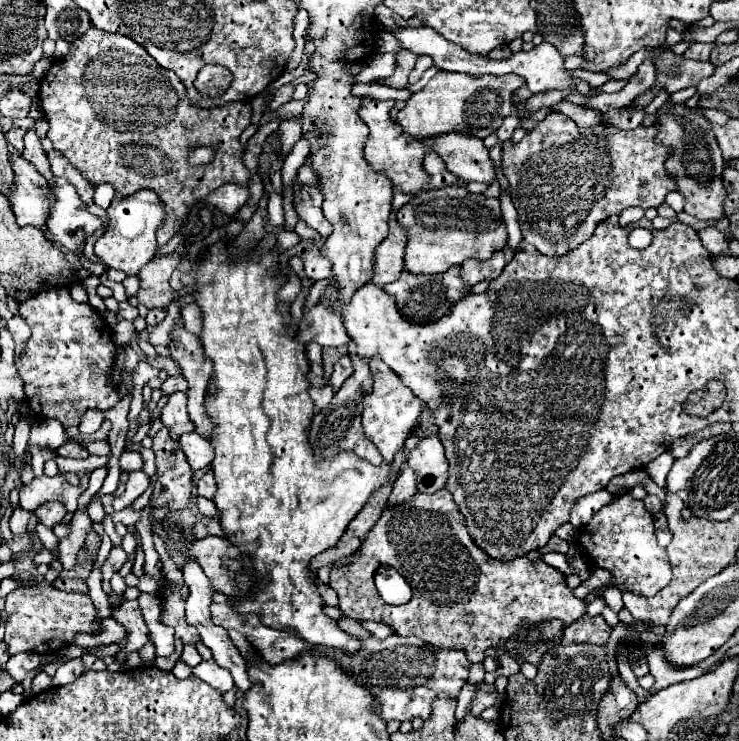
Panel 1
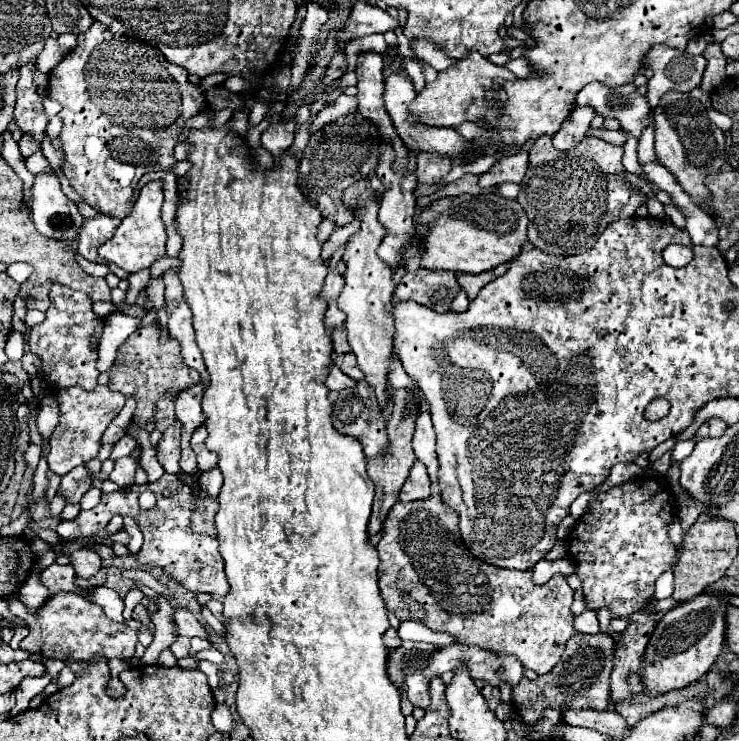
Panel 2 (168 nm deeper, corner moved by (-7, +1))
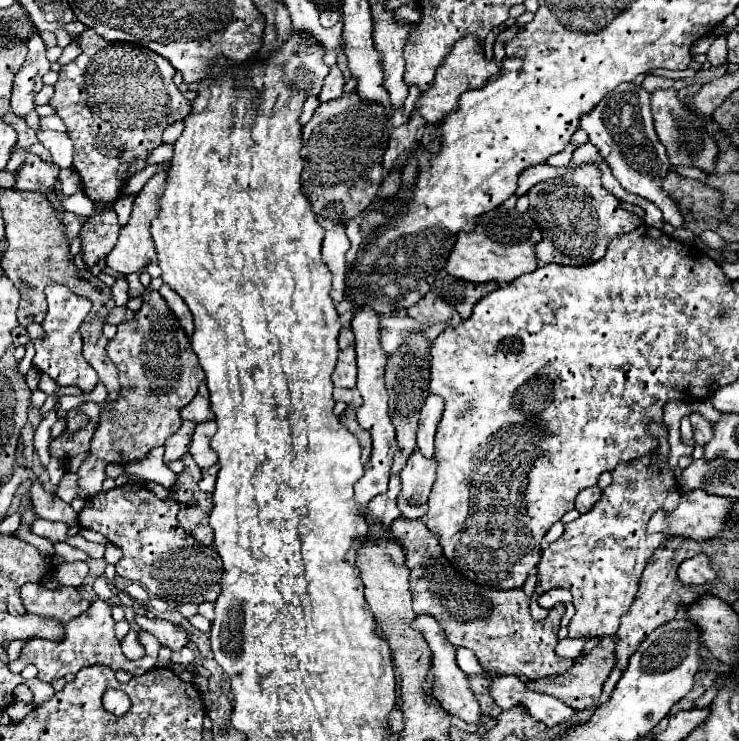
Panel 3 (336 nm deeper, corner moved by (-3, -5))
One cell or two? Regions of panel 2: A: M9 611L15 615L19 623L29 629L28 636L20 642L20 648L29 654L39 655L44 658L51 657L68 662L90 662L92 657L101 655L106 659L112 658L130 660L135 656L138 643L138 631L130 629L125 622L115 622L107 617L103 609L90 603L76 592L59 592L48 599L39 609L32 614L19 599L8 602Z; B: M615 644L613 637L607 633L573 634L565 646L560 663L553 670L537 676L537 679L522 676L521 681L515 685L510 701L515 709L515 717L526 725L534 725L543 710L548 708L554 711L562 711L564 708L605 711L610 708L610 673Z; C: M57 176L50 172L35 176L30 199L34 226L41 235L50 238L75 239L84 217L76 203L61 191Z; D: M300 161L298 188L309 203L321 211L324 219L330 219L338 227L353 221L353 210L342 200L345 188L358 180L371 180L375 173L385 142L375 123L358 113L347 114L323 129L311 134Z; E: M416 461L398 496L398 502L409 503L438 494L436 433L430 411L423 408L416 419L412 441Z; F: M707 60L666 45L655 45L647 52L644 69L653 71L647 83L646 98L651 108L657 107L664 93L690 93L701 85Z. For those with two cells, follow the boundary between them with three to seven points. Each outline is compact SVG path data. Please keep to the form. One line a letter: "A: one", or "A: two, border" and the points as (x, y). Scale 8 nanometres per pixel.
A: one
B: one
C: one
D: one
E: two, border (416, 460), (418, 459), (424, 464), (431, 482), (432, 493)
F: one

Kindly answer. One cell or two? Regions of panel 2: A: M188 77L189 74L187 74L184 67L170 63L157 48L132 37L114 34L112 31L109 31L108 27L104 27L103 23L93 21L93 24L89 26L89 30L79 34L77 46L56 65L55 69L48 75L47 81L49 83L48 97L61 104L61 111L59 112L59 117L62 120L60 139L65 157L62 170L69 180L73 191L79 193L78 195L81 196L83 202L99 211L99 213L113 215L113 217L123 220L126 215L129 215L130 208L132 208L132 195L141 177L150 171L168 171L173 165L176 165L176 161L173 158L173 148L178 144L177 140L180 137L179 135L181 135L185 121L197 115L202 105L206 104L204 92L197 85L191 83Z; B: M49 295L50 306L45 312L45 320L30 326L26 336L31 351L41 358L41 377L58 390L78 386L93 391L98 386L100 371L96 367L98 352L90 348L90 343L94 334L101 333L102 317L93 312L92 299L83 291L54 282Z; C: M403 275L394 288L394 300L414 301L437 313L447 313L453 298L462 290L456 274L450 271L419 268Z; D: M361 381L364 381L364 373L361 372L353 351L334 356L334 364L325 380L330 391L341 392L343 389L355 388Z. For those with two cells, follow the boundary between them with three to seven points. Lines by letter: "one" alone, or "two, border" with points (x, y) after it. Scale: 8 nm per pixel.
A: one
B: one
C: one
D: two, border (333, 364), (345, 375), (348, 375), (357, 382)

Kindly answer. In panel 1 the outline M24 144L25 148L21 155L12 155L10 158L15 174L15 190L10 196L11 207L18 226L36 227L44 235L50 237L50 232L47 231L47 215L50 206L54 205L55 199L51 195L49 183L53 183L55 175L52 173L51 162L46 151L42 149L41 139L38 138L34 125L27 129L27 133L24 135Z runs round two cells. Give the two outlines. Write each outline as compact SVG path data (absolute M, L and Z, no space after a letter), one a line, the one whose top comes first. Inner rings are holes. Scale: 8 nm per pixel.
M34 125L27 129L27 133L24 135L24 144L25 148L21 152L21 156L30 162L33 168L36 168L37 172L46 178L48 183L53 183L55 175L51 170L51 162L46 151L42 149L41 139L38 138Z
M12 155L10 162L15 174L15 190L10 203L18 226L36 227L50 237L47 215L55 199L49 183L21 155Z

